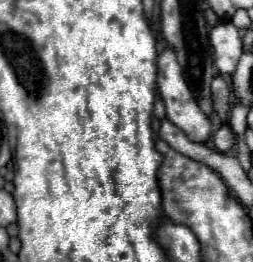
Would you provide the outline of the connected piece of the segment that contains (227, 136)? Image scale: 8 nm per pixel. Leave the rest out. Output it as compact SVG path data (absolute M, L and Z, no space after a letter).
M222 125L222 127L212 135L212 143L214 143L214 147L216 147L218 151L228 151L228 149L232 149L232 145L234 145L234 133L232 133L232 129L226 127L226 125Z

